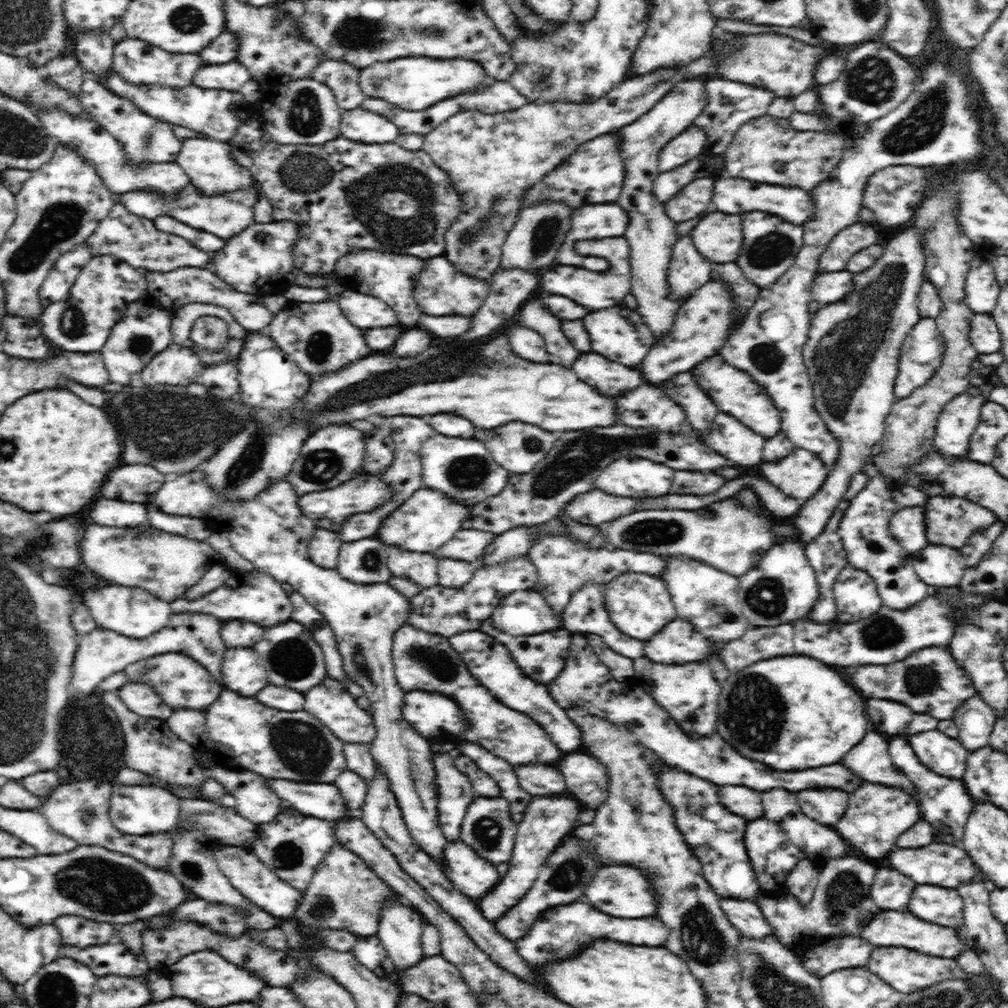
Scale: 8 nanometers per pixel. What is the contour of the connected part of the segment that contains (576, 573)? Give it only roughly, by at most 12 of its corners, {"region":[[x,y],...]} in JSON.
{"region":[[534,532],[538,592],[557,614],[586,581],[660,578],[663,557]]}

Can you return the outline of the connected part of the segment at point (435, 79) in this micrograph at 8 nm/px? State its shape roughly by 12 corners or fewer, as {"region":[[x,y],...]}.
{"region":[[423,56],[359,69],[360,88],[404,110],[426,110],[486,84],[468,59]]}

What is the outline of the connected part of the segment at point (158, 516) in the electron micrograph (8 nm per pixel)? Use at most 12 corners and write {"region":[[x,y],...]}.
{"region":[[146,505],[156,530],[206,541],[214,532],[204,519],[165,515]]}

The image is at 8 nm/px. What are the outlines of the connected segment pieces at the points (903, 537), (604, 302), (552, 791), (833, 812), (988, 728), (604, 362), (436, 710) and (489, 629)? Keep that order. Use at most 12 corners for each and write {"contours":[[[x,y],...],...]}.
{"contours":[[[921,506],[899,508],[891,536],[908,555],[926,548],[928,519]],[[622,237],[576,242],[604,258],[604,276],[552,268],[542,290],[588,310],[624,305],[631,290],[630,244]],[[542,763],[514,766],[532,796],[570,795],[564,776]],[[832,788],[798,792],[802,812],[836,824],[848,792]],[[980,695],[952,720],[969,752],[988,747],[996,715]],[[600,354],[574,362],[580,380],[616,396],[644,384],[638,370]],[[428,691],[404,694],[401,715],[428,740],[452,735],[460,708]],[[486,618],[480,631],[506,645],[532,680],[549,683],[563,670],[566,628],[512,636]]]}

